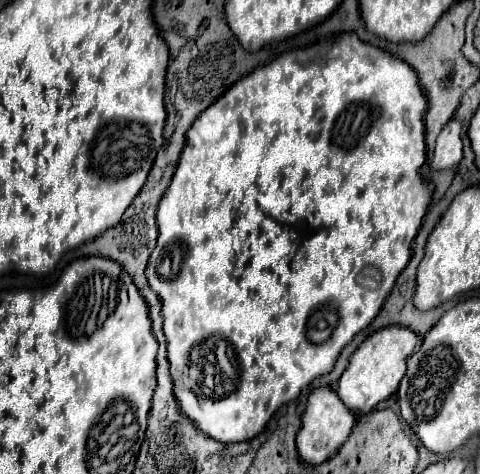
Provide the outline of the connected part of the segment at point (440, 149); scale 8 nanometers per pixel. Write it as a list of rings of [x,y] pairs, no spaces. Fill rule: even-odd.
[[[453,118],[445,124],[445,128],[441,130],[441,134],[437,136],[437,144],[435,144],[435,152],[433,152],[433,160],[431,160],[431,170],[443,170],[443,168],[451,168],[457,166],[463,158],[461,152],[461,120]]]

